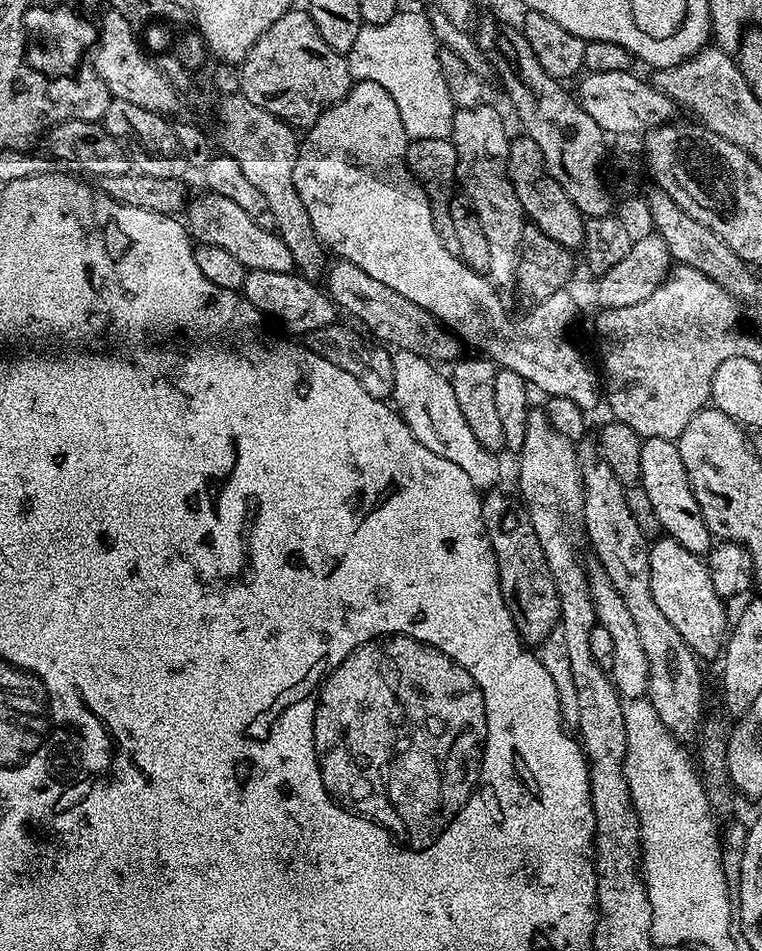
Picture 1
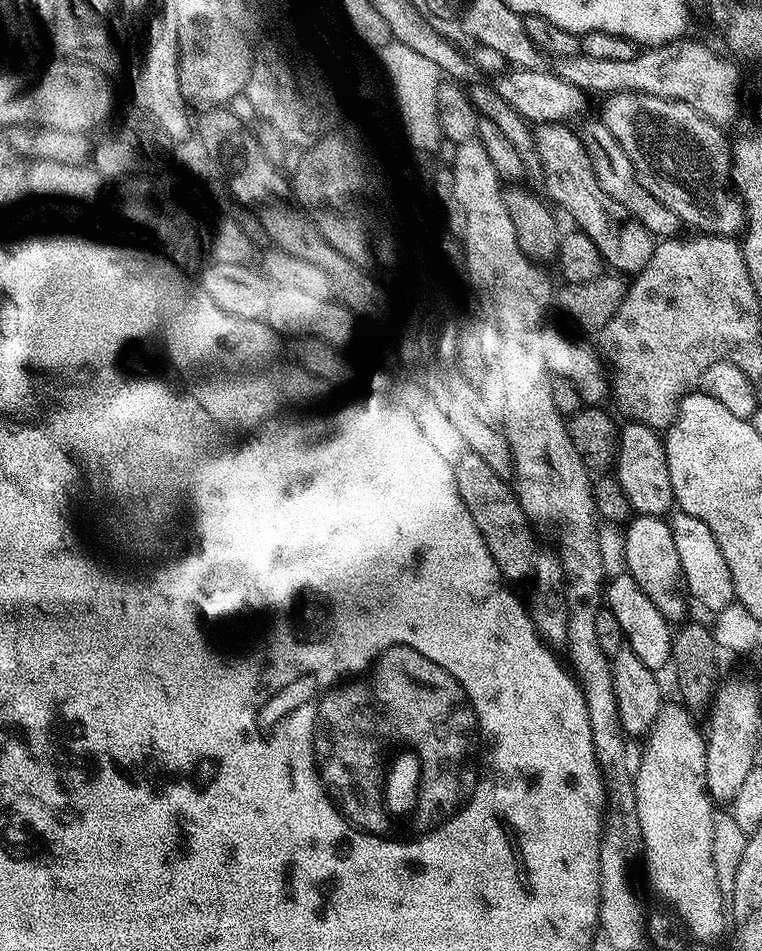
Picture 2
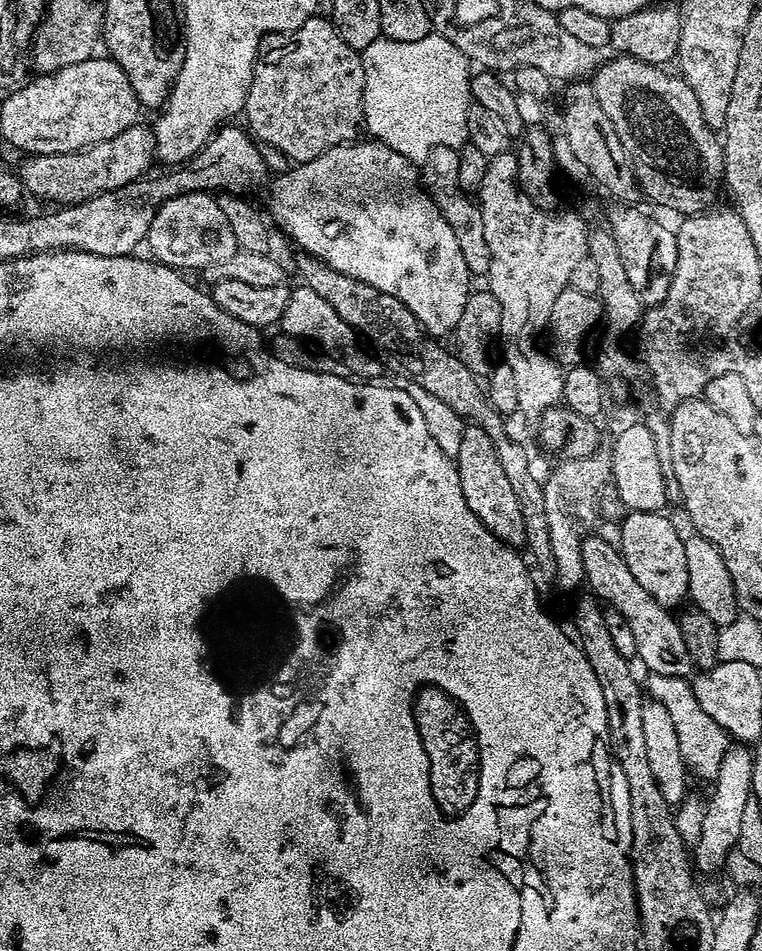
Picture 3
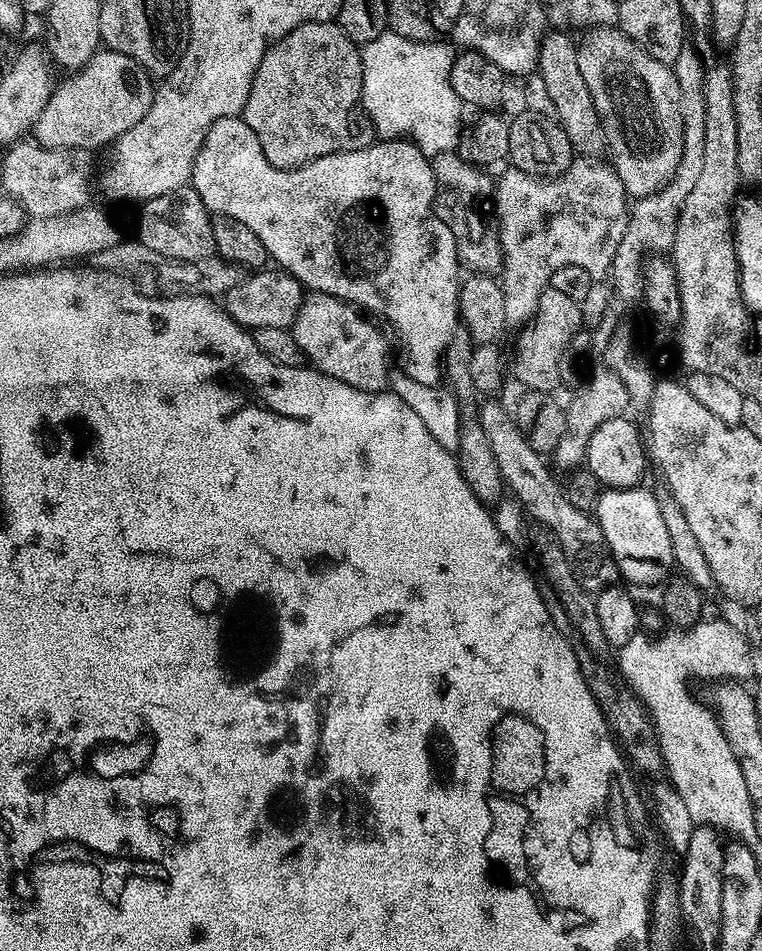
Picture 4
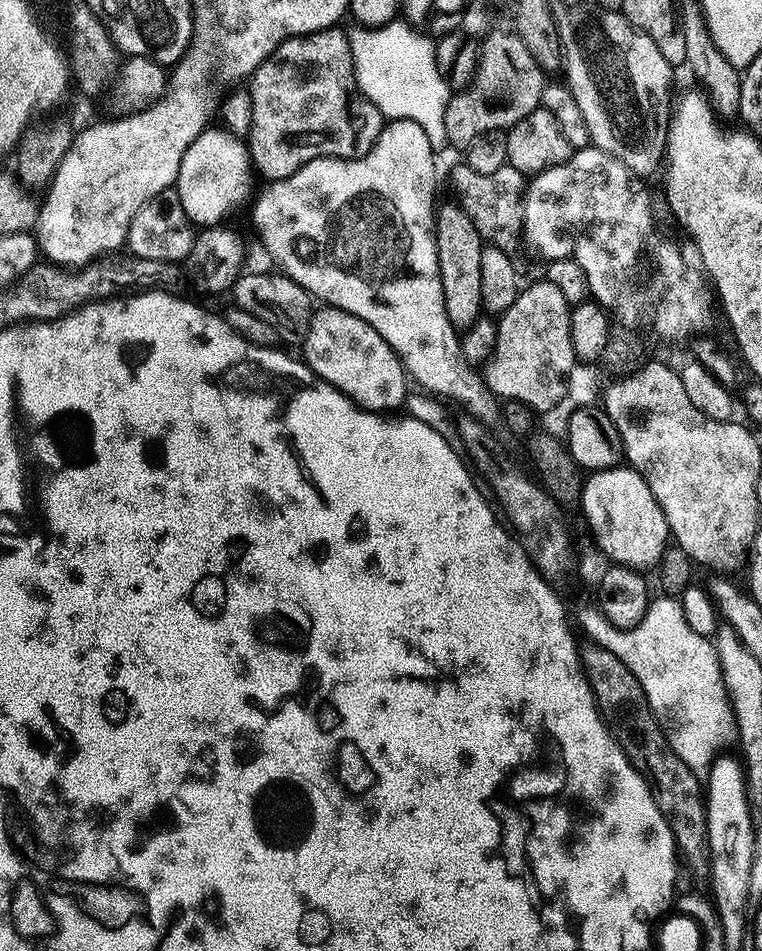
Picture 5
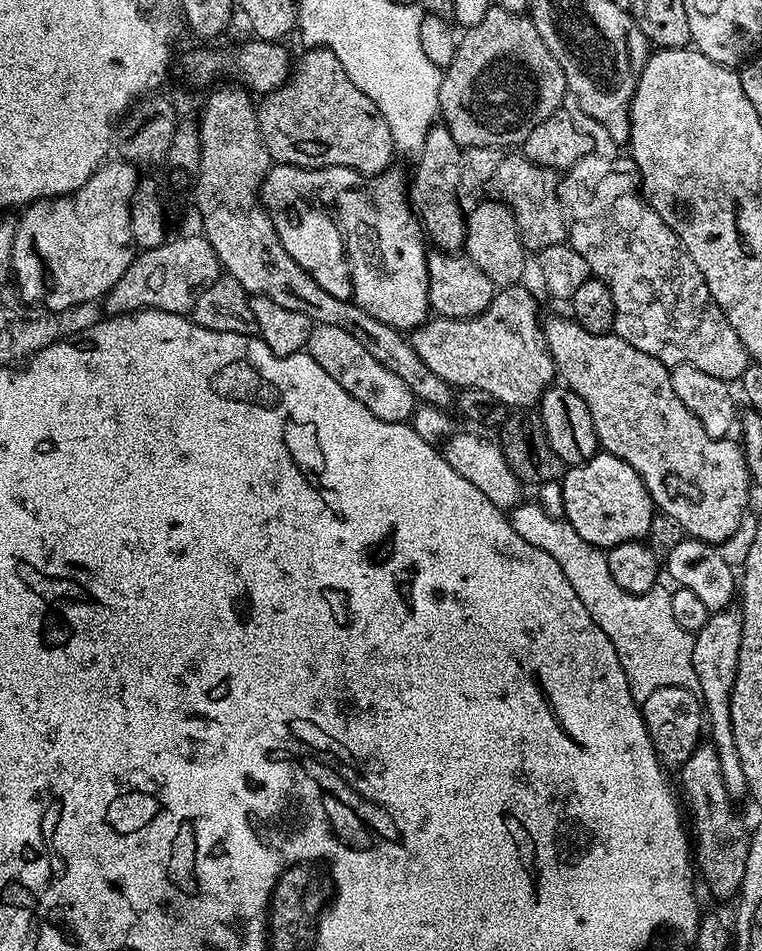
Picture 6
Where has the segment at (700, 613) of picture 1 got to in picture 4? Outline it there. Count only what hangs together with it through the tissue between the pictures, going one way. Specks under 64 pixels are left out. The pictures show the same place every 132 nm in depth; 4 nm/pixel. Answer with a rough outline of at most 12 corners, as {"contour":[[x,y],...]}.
{"contour":[[601,491],[594,511],[629,585],[676,568],[655,495]]}

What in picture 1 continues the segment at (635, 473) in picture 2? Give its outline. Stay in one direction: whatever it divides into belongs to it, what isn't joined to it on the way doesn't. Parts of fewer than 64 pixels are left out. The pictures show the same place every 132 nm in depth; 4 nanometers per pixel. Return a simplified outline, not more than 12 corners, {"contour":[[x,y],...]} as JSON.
{"contour":[[647,438],[639,487],[671,539],[711,553],[677,441]]}

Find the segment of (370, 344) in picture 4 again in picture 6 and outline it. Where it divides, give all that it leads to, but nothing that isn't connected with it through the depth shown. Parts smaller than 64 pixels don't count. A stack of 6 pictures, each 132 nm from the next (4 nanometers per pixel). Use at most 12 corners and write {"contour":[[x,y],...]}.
{"contour":[[318,324],[306,351],[375,416],[411,421],[416,395],[358,338]]}

